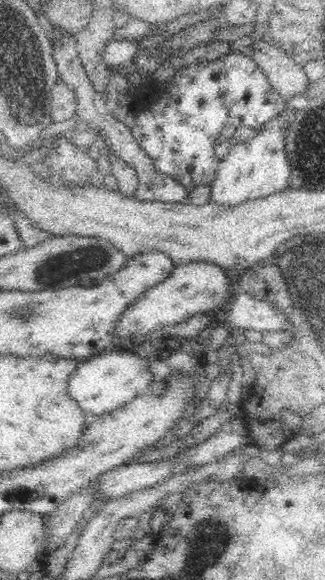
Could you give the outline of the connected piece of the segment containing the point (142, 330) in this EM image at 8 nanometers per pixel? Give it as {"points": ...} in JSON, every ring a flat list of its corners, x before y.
{"points":[[188,262,172,269,162,282,147,288,119,316,114,327,113,337,125,343,134,334,152,334,164,326,182,324,196,314,205,314,213,309,225,306,232,297,234,285,227,275,227,269,211,262]]}

